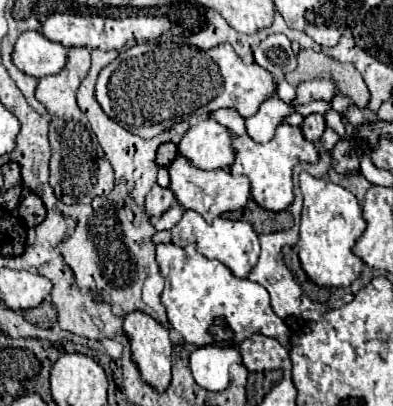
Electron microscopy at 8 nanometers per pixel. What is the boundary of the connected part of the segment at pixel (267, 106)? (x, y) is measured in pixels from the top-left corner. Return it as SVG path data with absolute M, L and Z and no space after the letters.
M272 96L266 102L262 102L254 116L246 118L246 132L254 142L268 142L274 136L276 126L282 124L282 118L292 112L294 108L290 108L290 104Z

